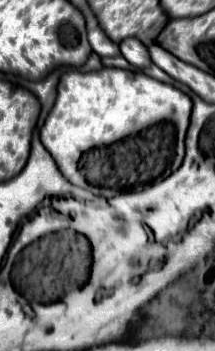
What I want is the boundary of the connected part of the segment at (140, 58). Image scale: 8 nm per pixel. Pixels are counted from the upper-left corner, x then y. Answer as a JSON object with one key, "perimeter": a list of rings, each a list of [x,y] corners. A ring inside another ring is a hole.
{"perimeter":[[[126,38],[126,40],[122,40],[122,42],[120,42],[120,52],[122,52],[122,56],[124,56],[132,66],[136,66],[136,68],[146,68],[146,66],[152,64],[146,46],[144,46],[140,40],[136,40],[136,38]]]}

